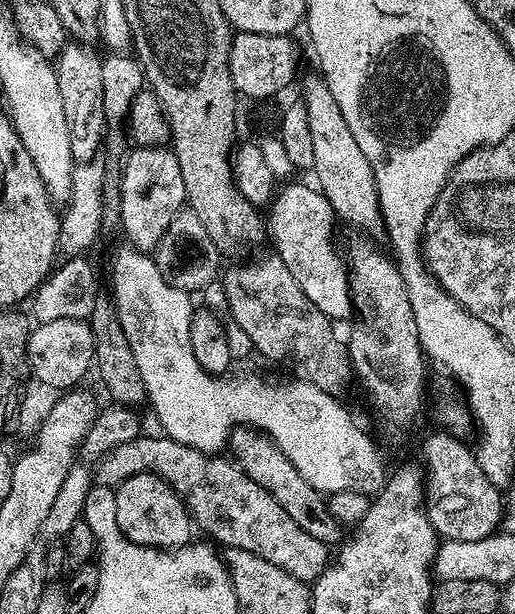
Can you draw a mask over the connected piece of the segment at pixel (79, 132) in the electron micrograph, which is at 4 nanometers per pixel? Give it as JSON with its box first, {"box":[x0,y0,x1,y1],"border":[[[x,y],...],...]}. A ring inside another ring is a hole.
{"box":[54,42,108,164],"border":[[[70,42],[58,53],[54,64],[60,98],[64,98],[64,118],[68,118],[68,134],[72,138],[72,154],[78,164],[87,164],[99,155],[102,135],[108,132],[104,114],[104,85],[100,66],[103,57],[82,42]]]}

